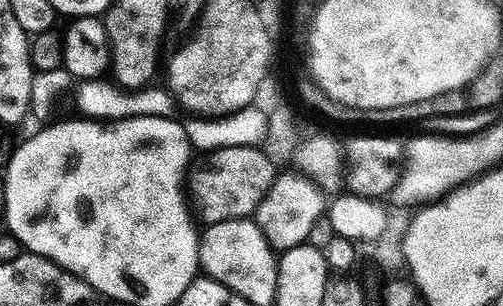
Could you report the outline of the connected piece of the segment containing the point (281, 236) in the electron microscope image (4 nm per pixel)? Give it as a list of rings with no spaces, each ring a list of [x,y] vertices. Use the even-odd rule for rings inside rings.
[[[294,169],[286,172],[285,175],[284,172],[277,174],[266,197],[262,197],[262,201],[256,206],[254,221],[262,229],[272,250],[279,253],[308,242],[314,221],[325,218],[325,215],[326,192],[315,179]]]

